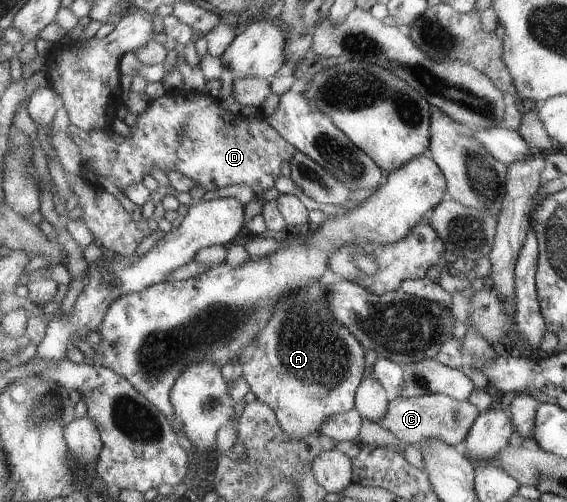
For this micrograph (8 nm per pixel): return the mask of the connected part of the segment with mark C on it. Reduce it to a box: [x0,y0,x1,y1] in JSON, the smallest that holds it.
[379,394,479,447]

